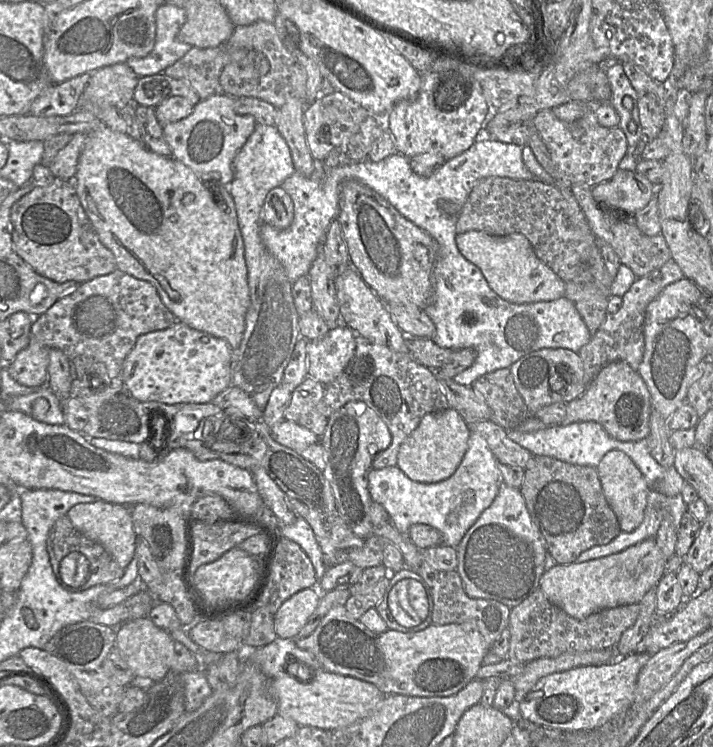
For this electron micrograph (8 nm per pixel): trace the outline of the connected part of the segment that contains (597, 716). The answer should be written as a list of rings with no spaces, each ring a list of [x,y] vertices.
[[[632,653],[615,664],[580,666],[545,676],[521,697],[521,717],[558,730],[594,729],[612,723],[631,704],[638,675],[650,657],[648,653]]]

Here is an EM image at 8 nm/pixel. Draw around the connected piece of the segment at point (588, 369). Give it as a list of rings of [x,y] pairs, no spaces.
[[[670,259],[659,269],[635,280],[630,289],[622,296],[621,308],[614,314],[608,313],[590,341],[578,351],[583,362],[586,383],[590,384],[602,368],[615,361],[624,361],[632,369],[638,371],[645,349],[644,321],[646,308],[667,285],[683,277],[678,264]]]

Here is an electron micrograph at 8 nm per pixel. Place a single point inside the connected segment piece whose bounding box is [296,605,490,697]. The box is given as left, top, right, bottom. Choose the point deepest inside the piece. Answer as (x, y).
(439, 661)

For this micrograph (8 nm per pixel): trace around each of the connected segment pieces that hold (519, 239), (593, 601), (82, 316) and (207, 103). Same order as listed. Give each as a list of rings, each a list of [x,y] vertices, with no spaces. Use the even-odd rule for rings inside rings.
[[[467,231],[457,234],[456,244],[461,254],[481,270],[491,289],[510,303],[529,304],[564,297],[565,282],[536,256],[531,243],[521,233],[495,236]]]
[[[655,538],[644,540],[619,553],[583,563],[552,567],[540,579],[540,589],[550,602],[569,616],[584,619],[609,608],[638,604],[666,573],[667,560]]]
[[[116,269],[107,275],[76,285],[72,291],[59,298],[43,314],[34,317],[28,346],[18,352],[11,362],[6,363],[5,368],[9,375],[21,385],[29,387],[46,386],[49,351],[52,348],[57,348],[63,351],[69,360],[79,356],[91,357],[105,365],[110,378],[118,377],[125,358],[133,349],[139,336],[153,331],[165,330],[175,324],[176,321],[175,316],[163,304],[157,290],[151,283],[134,278]]]
[[[214,95],[197,103],[188,117],[162,127],[172,157],[189,167],[205,182],[222,186],[232,182],[234,158],[257,125],[253,116],[237,114],[234,105],[234,97]]]

